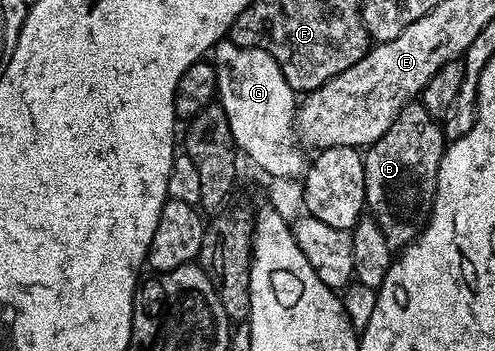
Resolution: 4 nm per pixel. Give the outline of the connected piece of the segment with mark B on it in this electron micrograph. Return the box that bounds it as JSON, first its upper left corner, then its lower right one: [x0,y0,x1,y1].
[364,101,447,248]

